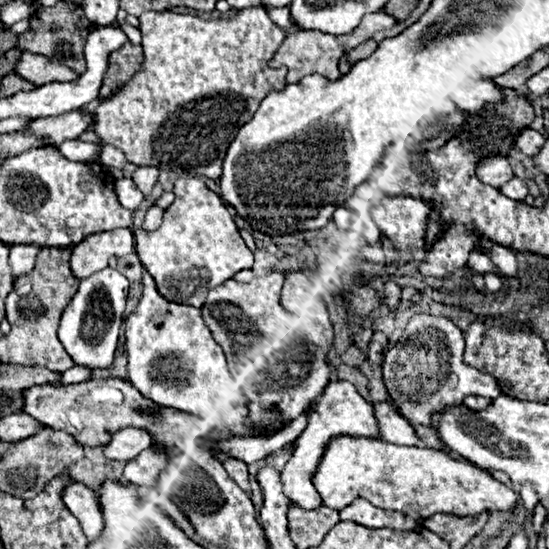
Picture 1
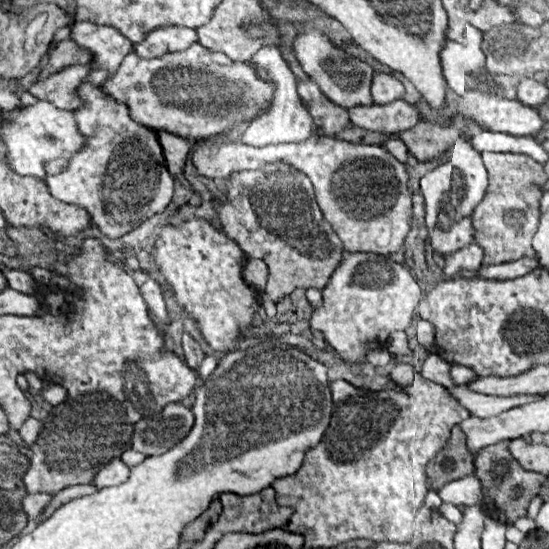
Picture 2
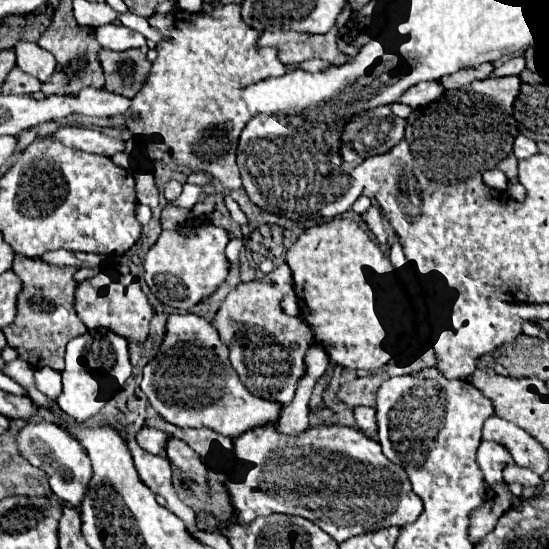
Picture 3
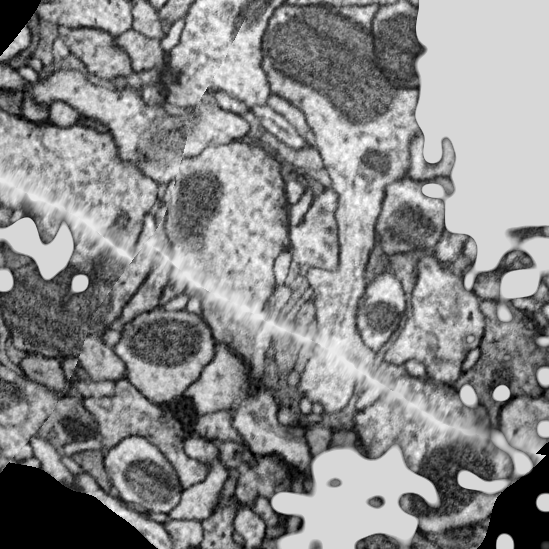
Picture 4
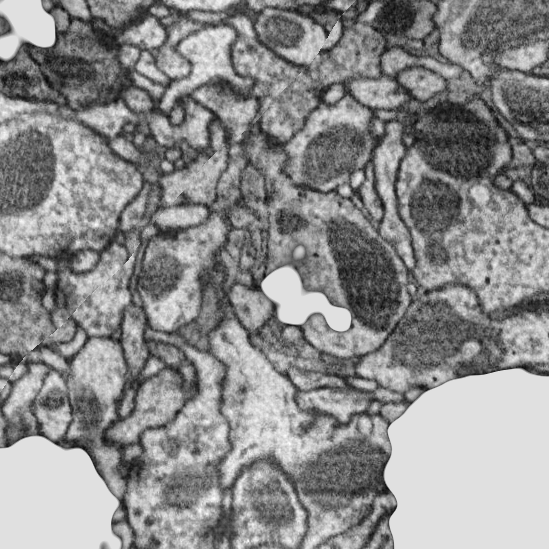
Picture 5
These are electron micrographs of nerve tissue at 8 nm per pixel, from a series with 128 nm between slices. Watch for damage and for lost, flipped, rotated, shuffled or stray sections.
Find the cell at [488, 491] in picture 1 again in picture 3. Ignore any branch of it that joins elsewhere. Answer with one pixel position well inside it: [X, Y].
[333, 475]

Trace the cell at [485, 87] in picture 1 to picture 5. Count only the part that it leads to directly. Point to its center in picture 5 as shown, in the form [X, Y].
[385, 93]

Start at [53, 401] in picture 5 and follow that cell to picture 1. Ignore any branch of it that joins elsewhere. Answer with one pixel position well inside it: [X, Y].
[88, 330]

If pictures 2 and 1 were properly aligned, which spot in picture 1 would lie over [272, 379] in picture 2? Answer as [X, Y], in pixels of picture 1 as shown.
[280, 188]

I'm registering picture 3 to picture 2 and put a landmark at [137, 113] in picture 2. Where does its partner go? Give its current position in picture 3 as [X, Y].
[408, 470]

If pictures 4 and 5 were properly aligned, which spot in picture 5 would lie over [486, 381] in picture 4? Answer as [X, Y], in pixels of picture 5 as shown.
[24, 281]

